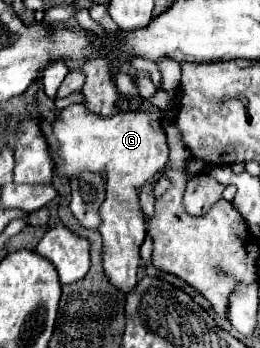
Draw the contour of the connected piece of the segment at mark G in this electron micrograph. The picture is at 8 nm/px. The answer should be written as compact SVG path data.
M85 105L65 107L55 125L39 117L39 129L47 141L57 175L65 181L79 177L83 171L101 175L105 183L105 201L101 209L101 237L103 237L103 269L109 281L123 293L129 293L137 283L139 247L145 239L145 217L139 207L137 189L145 185L167 163L167 141L155 115L139 111L121 111L115 117L103 119Z

